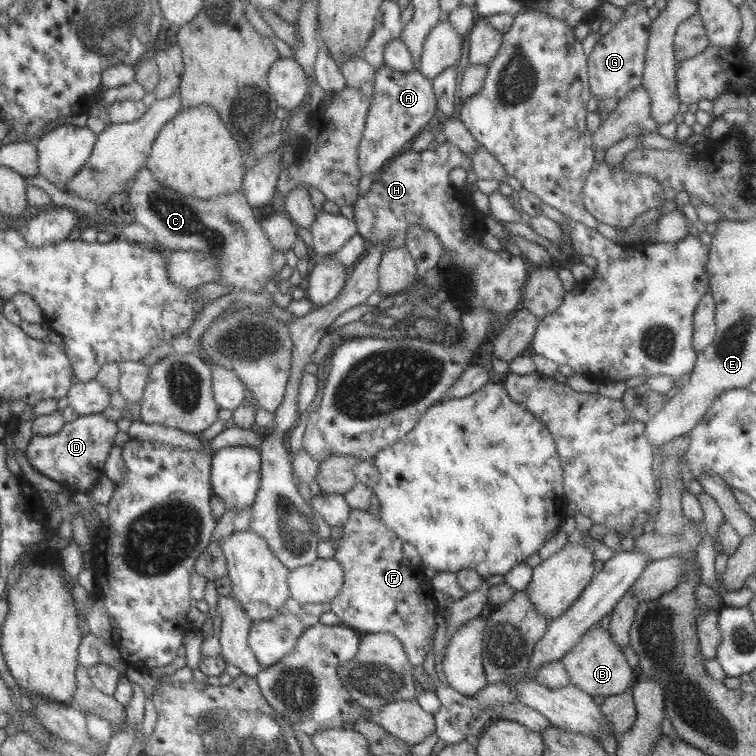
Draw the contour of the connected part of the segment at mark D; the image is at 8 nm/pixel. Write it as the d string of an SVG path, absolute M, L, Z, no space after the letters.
M102 413L79 416L54 434L34 435L26 449L30 465L44 476L56 481L67 491L89 495L96 482L104 476L104 466L117 436L121 435L117 422Z

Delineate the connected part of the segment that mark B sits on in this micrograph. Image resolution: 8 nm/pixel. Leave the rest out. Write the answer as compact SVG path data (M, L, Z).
M599 624L591 626L582 640L561 661L570 675L571 683L592 697L620 695L625 690L632 689L639 678L634 675L634 669L626 661L622 648L615 643L609 630L601 629Z

